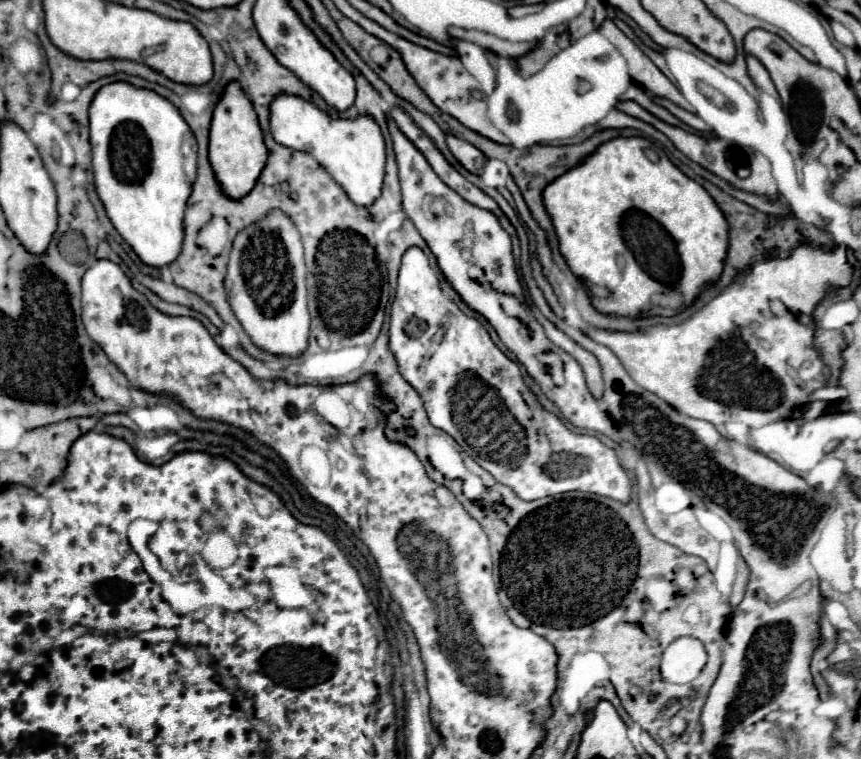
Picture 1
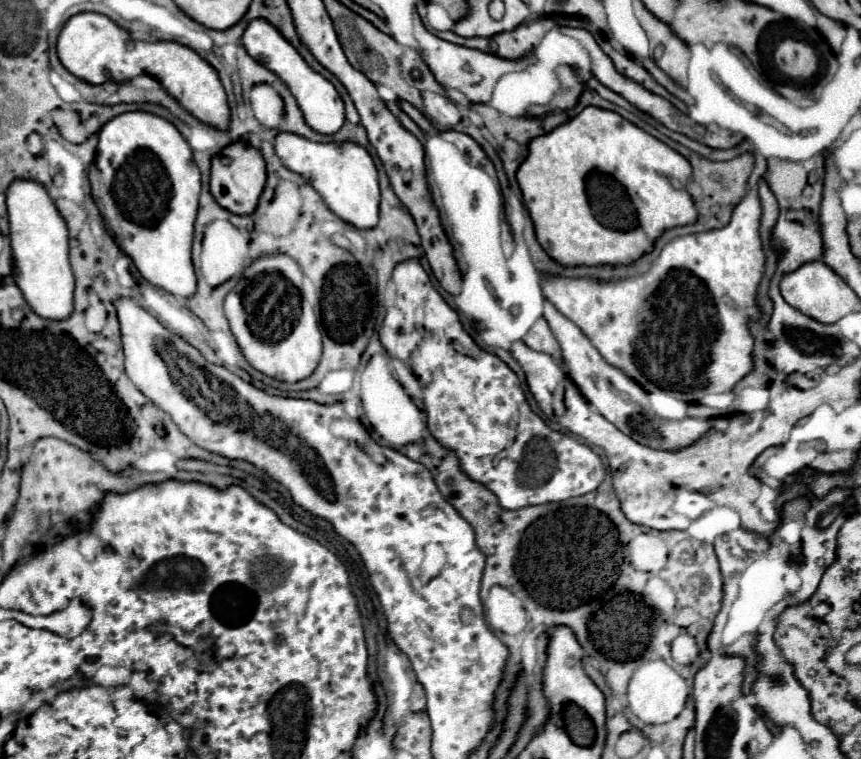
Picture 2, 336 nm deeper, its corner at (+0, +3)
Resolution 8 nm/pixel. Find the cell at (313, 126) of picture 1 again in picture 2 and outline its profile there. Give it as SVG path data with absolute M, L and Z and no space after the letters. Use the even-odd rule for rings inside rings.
M279 133L275 137L275 151L291 171L303 175L317 189L329 209L343 221L351 223L357 229L369 229L377 225L379 181L373 157L365 147L353 141L317 143L295 133Z

